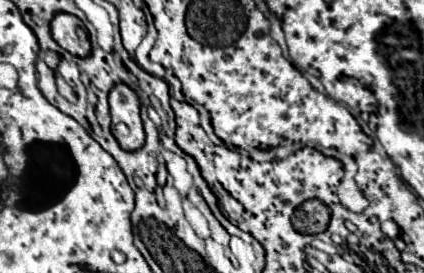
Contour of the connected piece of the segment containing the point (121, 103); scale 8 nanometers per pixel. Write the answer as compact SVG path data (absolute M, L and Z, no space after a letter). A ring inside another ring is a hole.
M117 82L109 92L111 106L111 132L125 150L137 150L145 142L141 122L141 100L139 94L123 82Z

